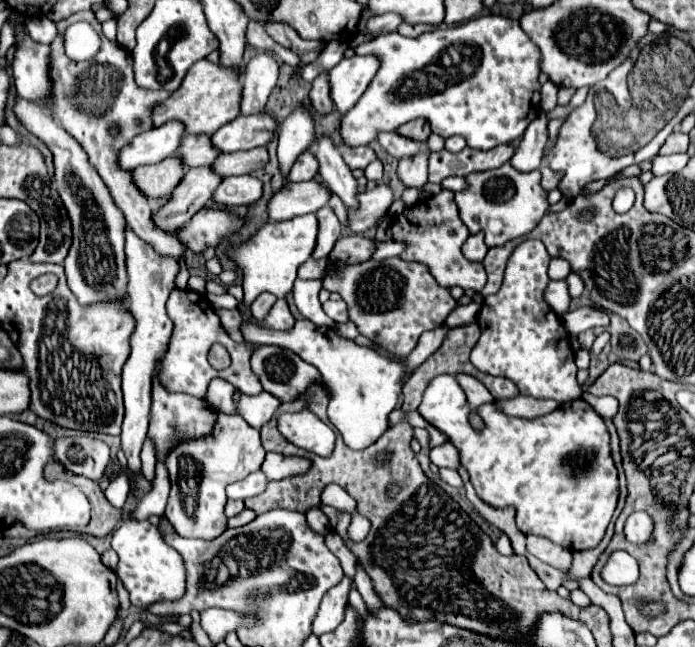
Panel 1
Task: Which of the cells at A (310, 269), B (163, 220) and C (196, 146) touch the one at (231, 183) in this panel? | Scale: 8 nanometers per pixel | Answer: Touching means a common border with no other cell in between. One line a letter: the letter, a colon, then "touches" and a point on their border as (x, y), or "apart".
A: apart
B: touches (215, 188)
C: apart

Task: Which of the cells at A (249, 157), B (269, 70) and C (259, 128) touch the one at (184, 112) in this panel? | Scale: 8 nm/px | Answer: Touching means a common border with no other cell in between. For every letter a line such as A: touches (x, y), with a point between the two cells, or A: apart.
A: apart
B: touches (240, 95)
C: touches (224, 124)

